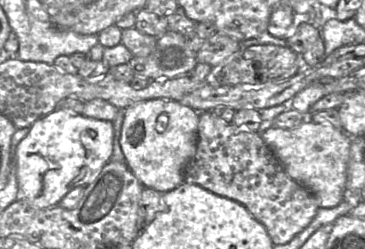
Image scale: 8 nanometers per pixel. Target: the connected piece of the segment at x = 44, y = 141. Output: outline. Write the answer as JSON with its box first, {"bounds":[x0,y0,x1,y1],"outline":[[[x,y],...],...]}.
{"bounds":[16,108,113,209],"outline":[[[56,108],[36,120],[16,148],[18,198],[46,209],[59,205],[72,189],[87,186],[111,160],[113,122]]]}

